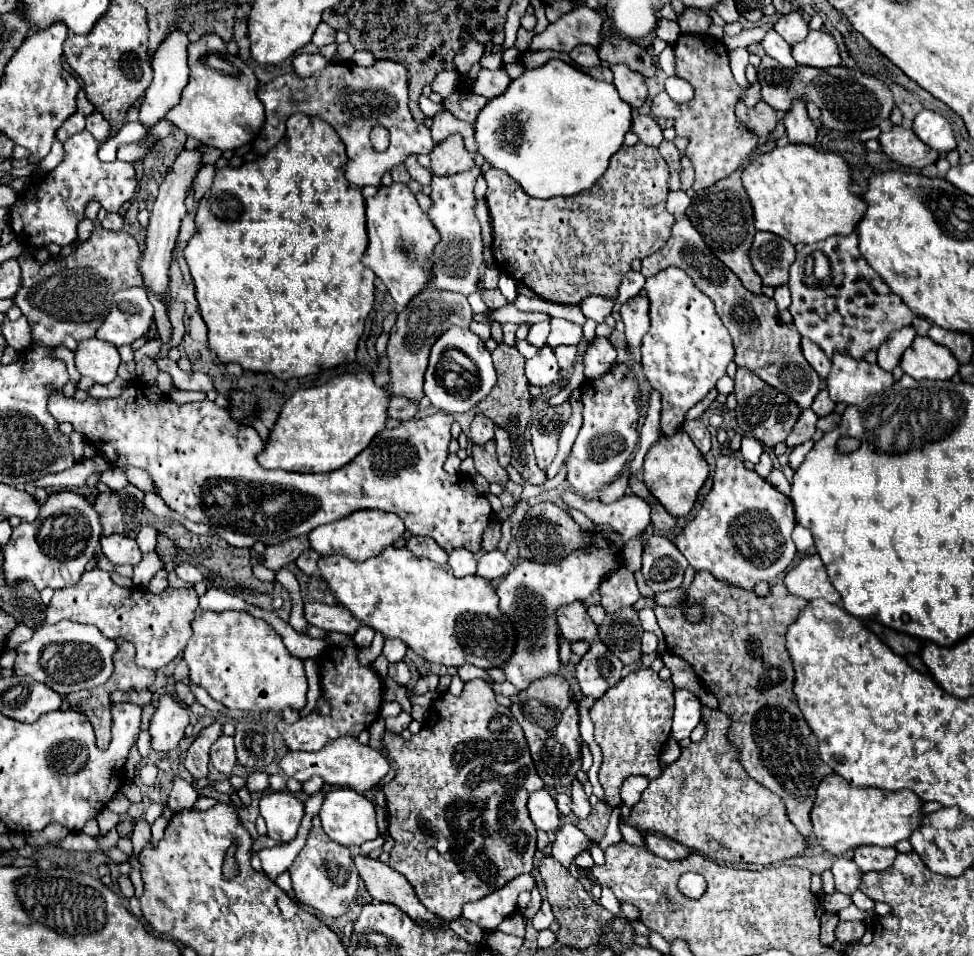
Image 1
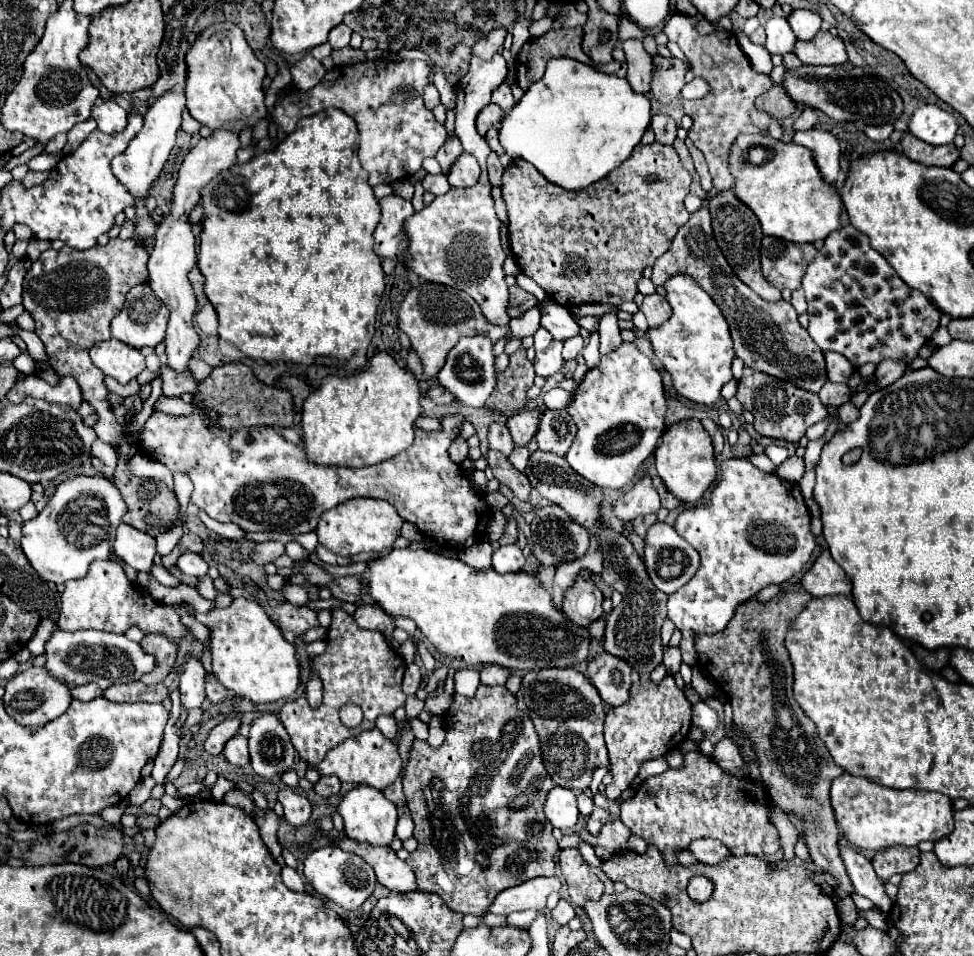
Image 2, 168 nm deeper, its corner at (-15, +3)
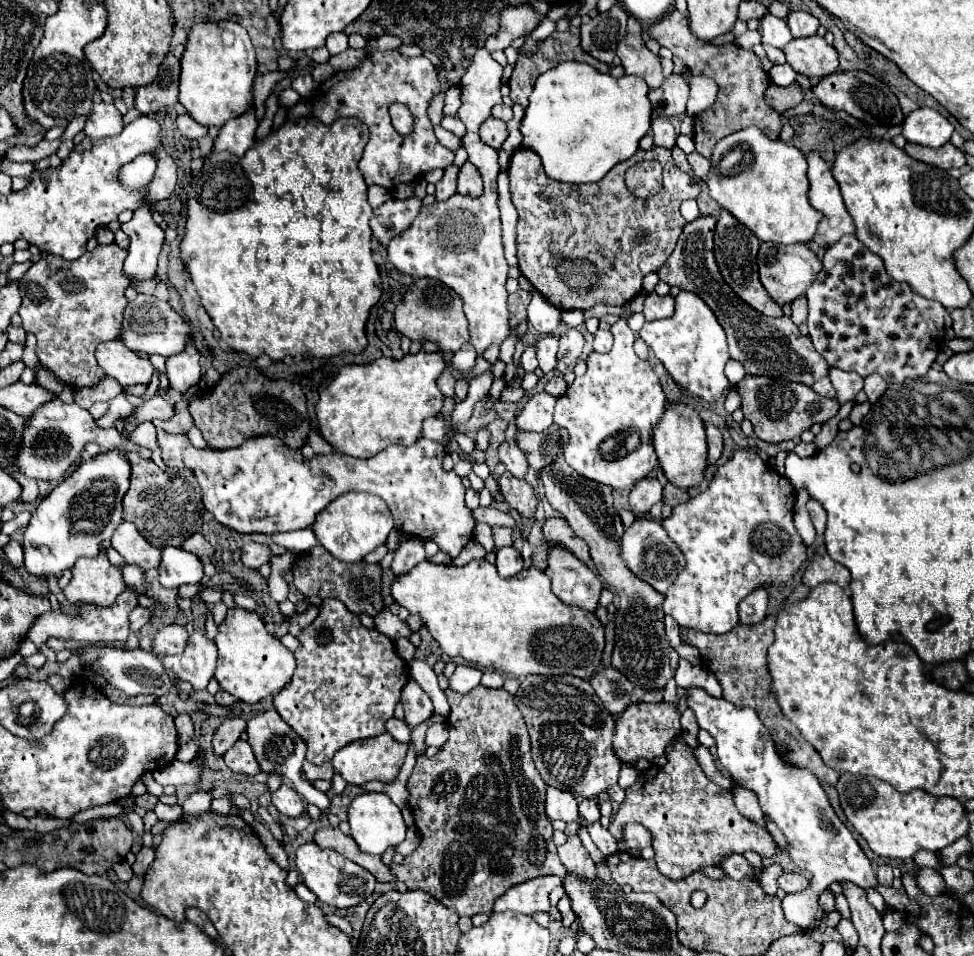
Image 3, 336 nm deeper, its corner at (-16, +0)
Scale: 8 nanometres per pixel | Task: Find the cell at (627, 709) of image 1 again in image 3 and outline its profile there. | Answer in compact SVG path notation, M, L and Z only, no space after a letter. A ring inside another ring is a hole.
M630 704L616 722L614 750L624 764L634 764L638 758L654 760L664 754L666 744L680 734L680 712L674 704Z

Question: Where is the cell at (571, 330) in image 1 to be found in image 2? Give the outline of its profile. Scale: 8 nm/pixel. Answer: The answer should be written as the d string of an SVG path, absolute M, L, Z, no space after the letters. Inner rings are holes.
M543 301L543 317L541 317L541 325L551 331L551 335L559 341L567 341L569 337L579 335L579 325L575 323L573 315L567 313L565 307L553 303L553 301Z

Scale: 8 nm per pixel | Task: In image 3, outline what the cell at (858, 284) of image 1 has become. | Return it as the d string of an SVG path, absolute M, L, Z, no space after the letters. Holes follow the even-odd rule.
M852 234L826 250L822 270L806 298L814 348L830 366L858 372L862 378L874 372L888 384L920 378L930 370L944 340L944 306L922 298L906 282L892 280L884 272L882 258Z

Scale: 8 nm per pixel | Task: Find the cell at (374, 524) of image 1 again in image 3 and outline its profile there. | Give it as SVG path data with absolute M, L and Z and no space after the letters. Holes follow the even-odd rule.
M348 492L342 494L340 498L332 500L326 510L322 510L316 516L316 522L312 524L312 530L318 538L318 542L338 560L342 562L358 562L366 554L370 554L376 546L384 544L390 530L394 528L392 514L388 506L372 494L366 492ZM340 538L350 538L350 540L340 540Z

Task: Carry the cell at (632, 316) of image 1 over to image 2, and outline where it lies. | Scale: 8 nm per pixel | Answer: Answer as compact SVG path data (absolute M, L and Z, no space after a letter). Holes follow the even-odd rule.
M653 293L653 295L647 295L643 305L639 307L645 317L647 317L647 323L649 323L649 329L655 329L659 325L663 325L669 315L671 315L671 305L665 297L661 297L659 293Z

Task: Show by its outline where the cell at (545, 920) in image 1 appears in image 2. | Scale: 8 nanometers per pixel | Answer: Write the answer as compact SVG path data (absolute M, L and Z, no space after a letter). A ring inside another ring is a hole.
M561 899L559 905L551 911L551 915L553 915L553 919L555 919L559 925L567 925L567 923L575 917L575 909L569 905L569 901Z

